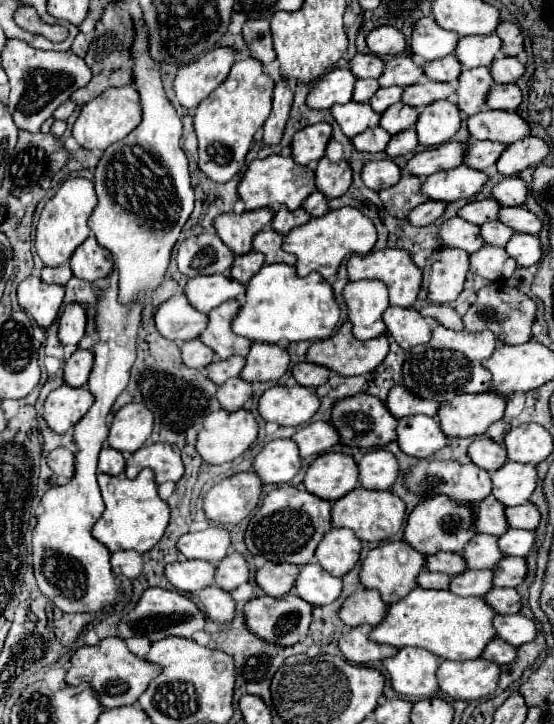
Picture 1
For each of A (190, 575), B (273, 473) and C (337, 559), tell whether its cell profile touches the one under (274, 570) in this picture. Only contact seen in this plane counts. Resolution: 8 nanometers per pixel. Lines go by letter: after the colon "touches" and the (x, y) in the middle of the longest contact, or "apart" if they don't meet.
A: apart
B: apart
C: apart

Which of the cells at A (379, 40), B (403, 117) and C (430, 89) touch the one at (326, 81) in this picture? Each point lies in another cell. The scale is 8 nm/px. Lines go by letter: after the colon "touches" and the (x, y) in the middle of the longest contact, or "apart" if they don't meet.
A: apart
B: apart
C: apart

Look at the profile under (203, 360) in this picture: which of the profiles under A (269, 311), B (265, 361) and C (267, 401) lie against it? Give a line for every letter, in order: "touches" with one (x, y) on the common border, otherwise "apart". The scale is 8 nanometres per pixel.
A: apart
B: apart
C: apart

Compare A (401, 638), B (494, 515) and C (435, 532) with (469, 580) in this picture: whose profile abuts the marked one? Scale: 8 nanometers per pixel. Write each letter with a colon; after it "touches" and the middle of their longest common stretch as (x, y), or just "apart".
A: touches (464, 596)
B: apart
C: apart

